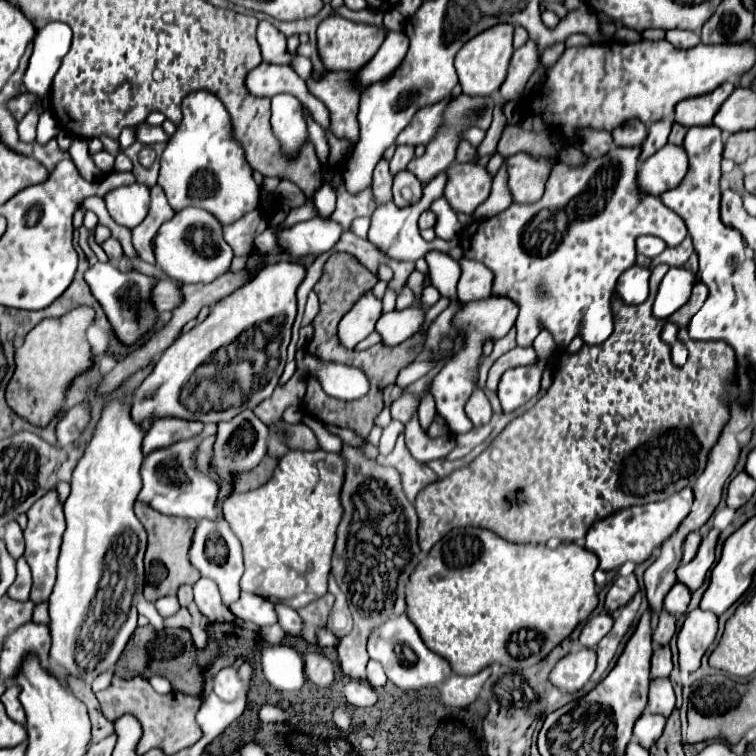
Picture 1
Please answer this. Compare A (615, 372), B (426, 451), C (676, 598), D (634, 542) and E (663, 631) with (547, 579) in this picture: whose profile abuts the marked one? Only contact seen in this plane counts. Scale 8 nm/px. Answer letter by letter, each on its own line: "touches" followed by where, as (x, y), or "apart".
A: touches (479, 527)
B: apart
C: apart
D: touches (594, 554)
E: apart

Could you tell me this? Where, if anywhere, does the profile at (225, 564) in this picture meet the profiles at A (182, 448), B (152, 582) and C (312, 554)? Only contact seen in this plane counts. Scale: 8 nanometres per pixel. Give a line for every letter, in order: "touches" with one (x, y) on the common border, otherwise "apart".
A: touches (210, 519)
B: touches (188, 552)
C: touches (242, 551)

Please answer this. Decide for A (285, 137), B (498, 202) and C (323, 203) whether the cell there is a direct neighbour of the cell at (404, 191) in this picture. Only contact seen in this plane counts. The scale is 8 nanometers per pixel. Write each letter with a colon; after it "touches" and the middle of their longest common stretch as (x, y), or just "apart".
A: apart
B: apart
C: apart

